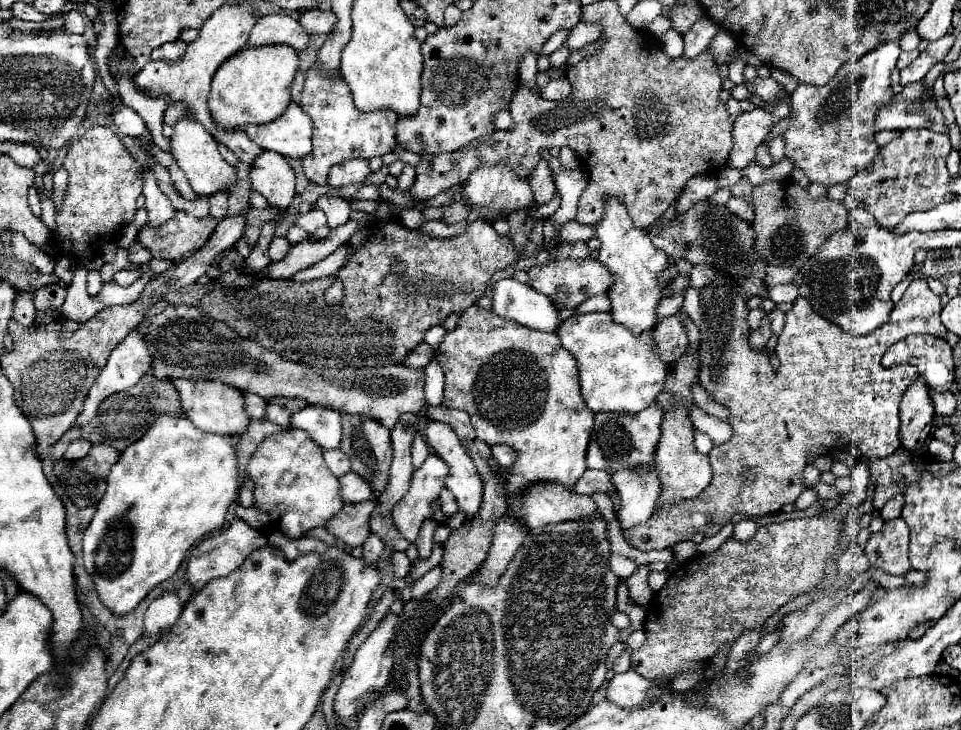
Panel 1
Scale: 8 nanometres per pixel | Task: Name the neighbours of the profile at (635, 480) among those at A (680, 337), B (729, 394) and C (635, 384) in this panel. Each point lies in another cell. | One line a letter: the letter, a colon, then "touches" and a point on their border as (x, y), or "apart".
A: apart
B: touches (640, 522)
C: apart

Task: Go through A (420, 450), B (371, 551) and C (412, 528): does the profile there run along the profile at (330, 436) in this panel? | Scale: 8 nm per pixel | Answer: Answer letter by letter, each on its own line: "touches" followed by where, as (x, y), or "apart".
A: apart
B: apart
C: apart

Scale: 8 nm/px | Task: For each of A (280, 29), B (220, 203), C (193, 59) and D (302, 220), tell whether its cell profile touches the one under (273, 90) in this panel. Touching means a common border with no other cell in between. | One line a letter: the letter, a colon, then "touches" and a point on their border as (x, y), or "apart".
A: touches (275, 44)
B: apart
C: touches (209, 93)
D: apart

